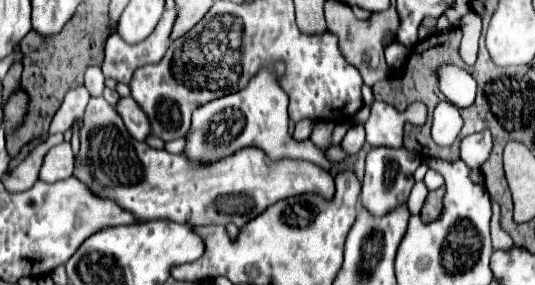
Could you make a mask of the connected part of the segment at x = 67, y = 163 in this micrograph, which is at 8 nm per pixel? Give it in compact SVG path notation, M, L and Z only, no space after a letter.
M64 141L62 144L54 146L46 154L44 164L42 164L39 172L39 179L52 183L69 178L73 175L74 164L75 159L71 144Z

